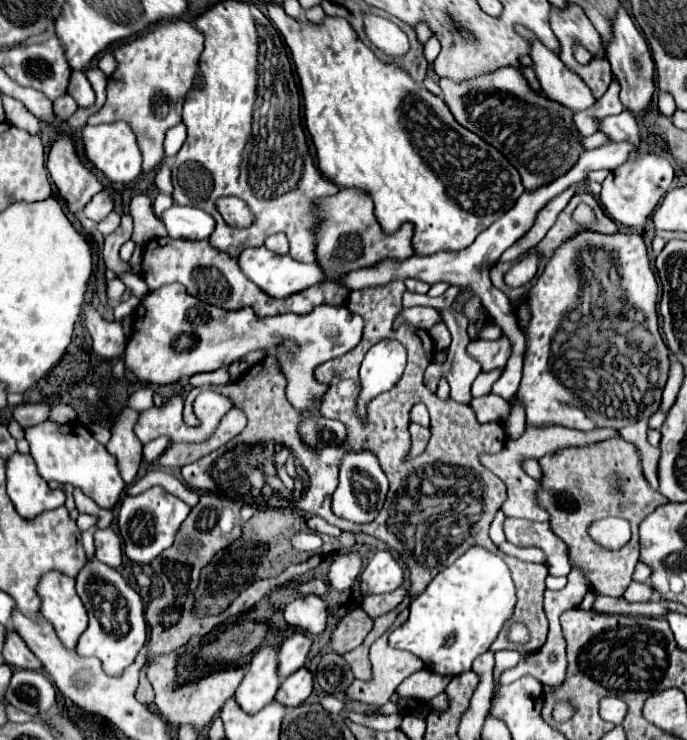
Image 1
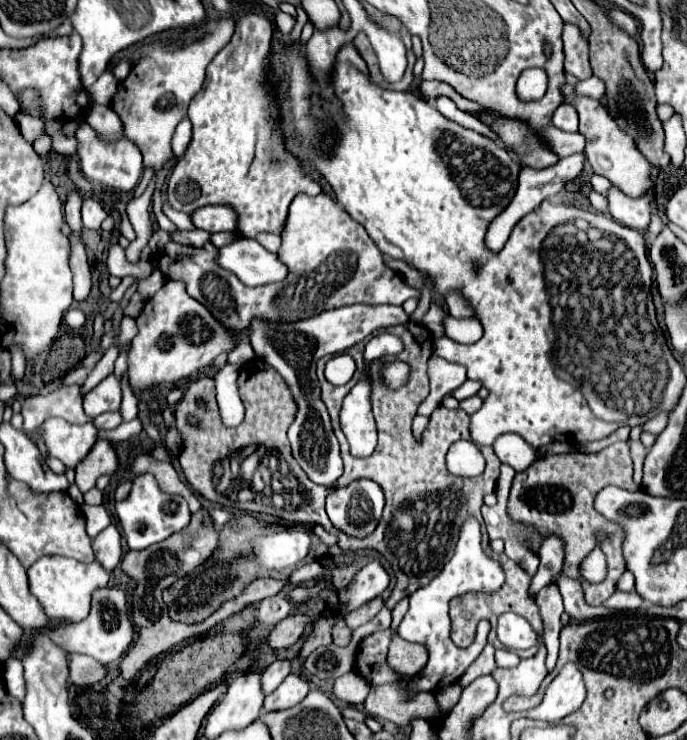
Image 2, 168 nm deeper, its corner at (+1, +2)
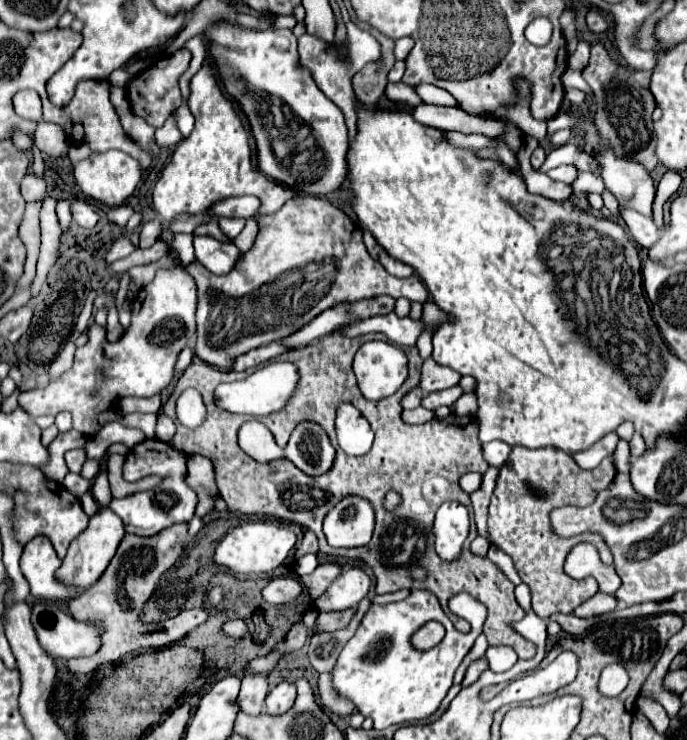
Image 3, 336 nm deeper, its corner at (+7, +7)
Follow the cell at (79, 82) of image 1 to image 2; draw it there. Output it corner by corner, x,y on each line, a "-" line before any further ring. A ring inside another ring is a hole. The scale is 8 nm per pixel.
91,104
87,108
85,122
91,124
105,138
119,138
123,134
121,120
117,120
117,114
113,114
113,110
109,106

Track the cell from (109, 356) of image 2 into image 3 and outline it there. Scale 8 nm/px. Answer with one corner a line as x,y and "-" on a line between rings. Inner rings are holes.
155,217
143,225
139,247
151,247
159,237
161,237
161,219

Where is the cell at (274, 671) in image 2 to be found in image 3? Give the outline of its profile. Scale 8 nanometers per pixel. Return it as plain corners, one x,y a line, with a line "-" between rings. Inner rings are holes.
245,675
239,691
239,709
247,715
265,713
265,697
269,693
269,683
265,675

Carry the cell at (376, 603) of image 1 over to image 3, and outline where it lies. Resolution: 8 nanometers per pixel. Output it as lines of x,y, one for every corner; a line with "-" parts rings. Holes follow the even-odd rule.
353,609
349,611
329,611
329,613
319,613
317,615
317,621
315,621
315,633
321,635
321,633
333,633
333,631
339,631
343,629
351,617
353,617

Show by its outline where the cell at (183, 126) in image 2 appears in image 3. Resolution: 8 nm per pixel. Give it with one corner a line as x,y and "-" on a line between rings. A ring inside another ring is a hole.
181,105
177,109
177,125
179,125
179,131
183,133
183,137
187,137
191,133
191,129
193,129
193,115
191,115
187,105

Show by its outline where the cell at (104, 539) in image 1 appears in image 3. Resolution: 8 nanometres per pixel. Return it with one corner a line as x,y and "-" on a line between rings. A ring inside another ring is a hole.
101,509
95,517
91,517
89,527
71,541
69,551
67,551
61,567
55,573
55,579
65,585
71,585
75,589
91,587
107,569
107,565
113,559
123,537
125,537
123,521
119,521
119,517
115,513
111,513
111,509

